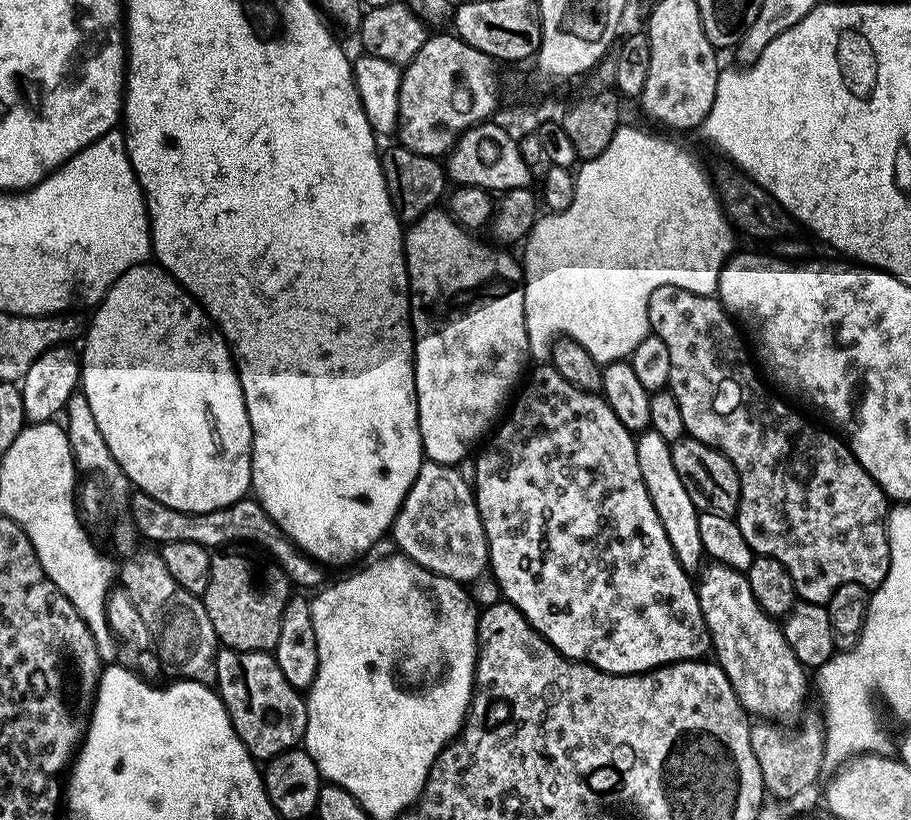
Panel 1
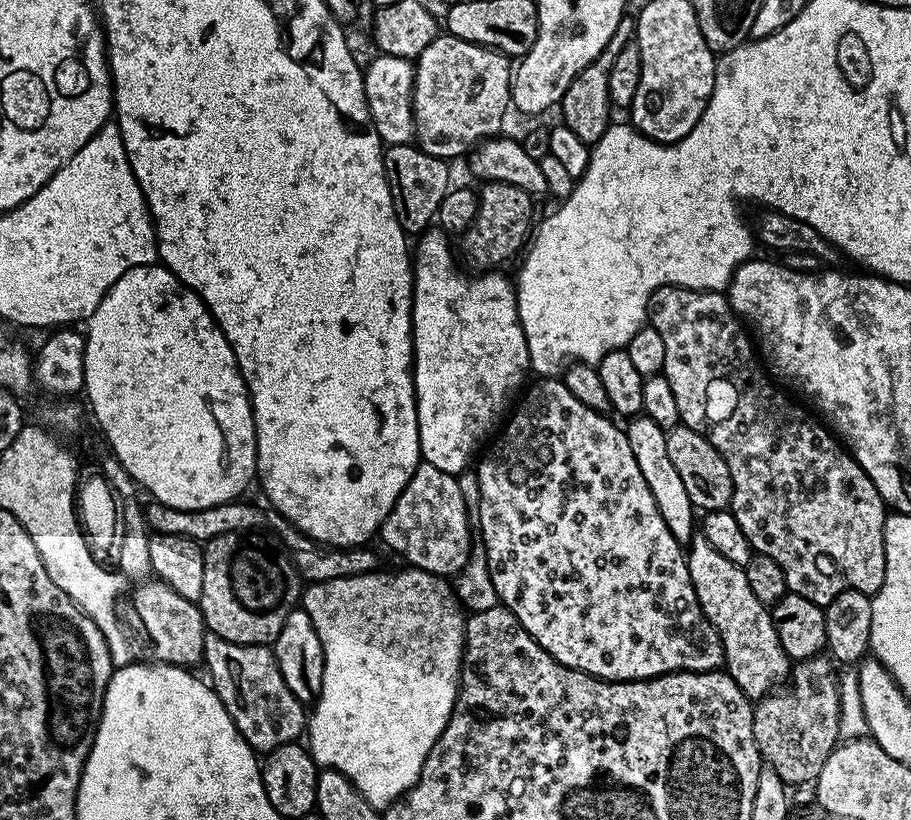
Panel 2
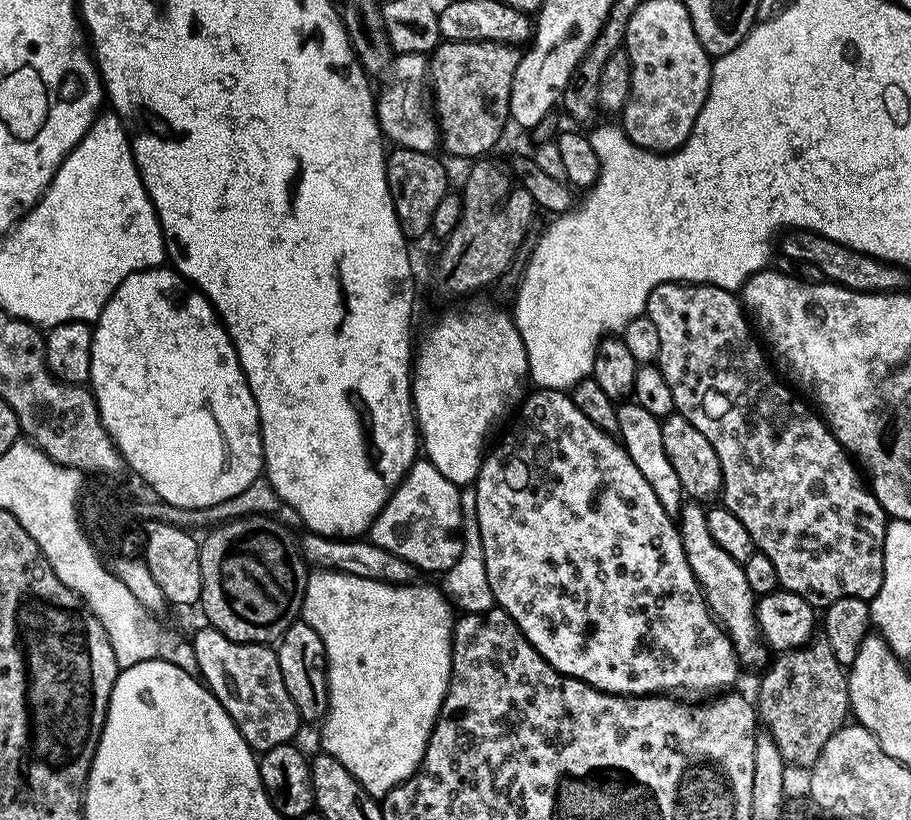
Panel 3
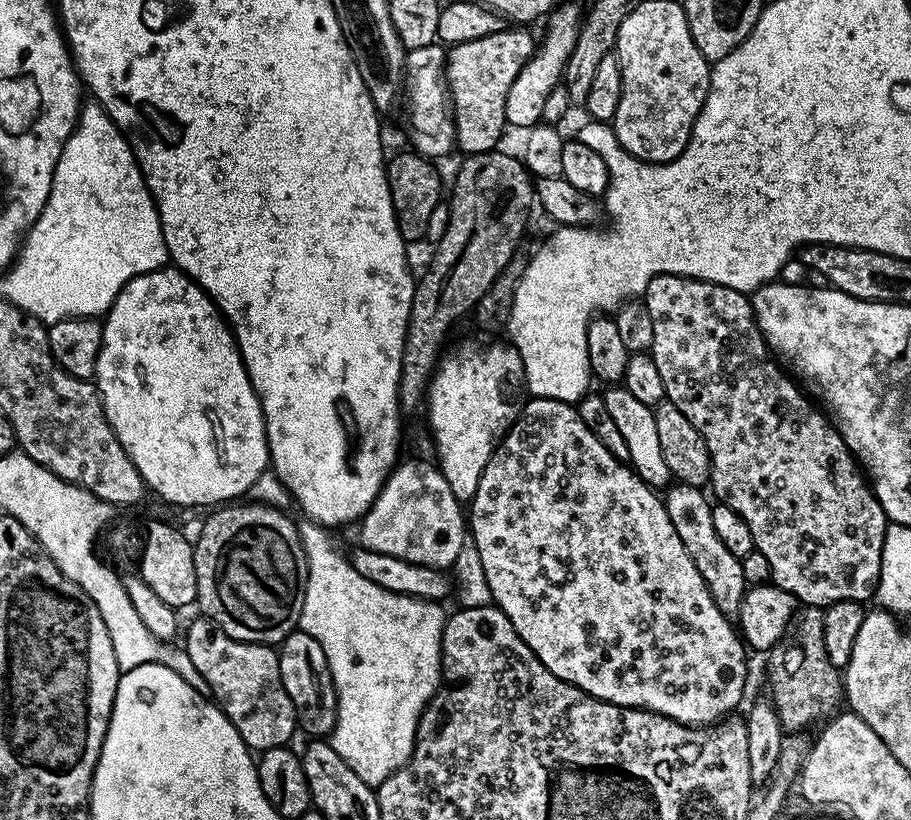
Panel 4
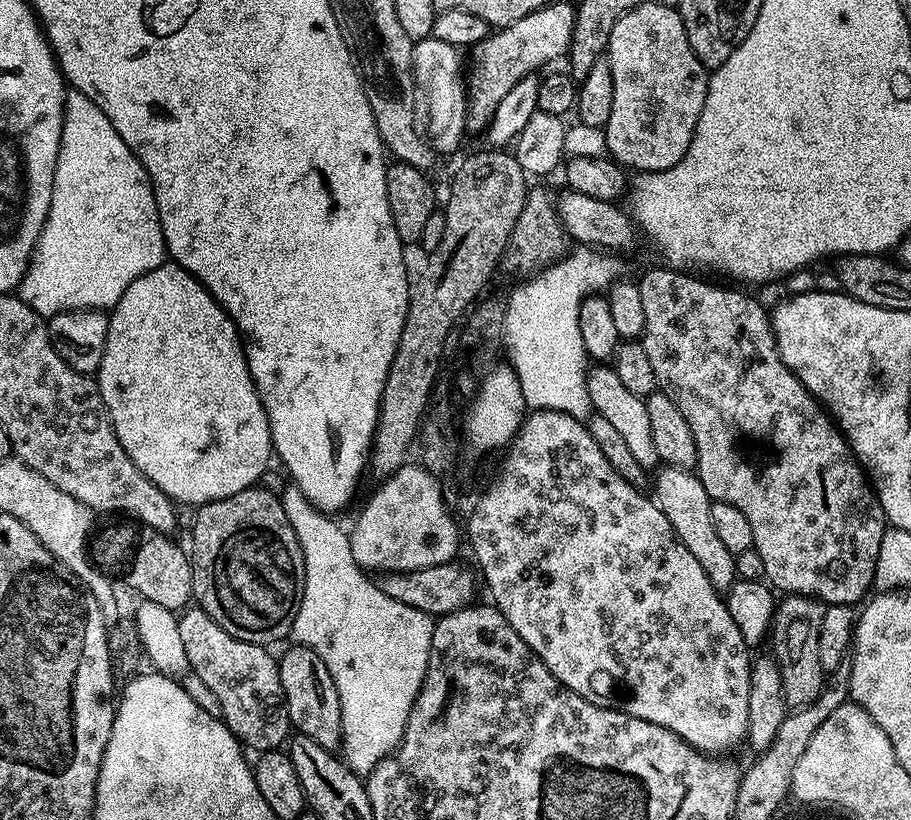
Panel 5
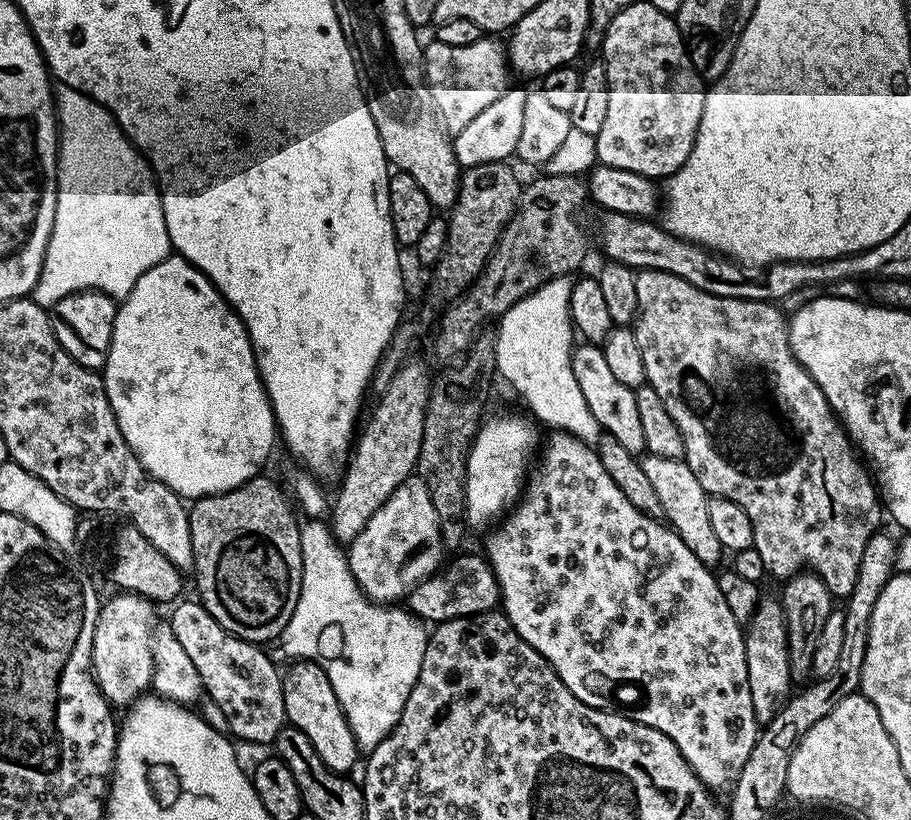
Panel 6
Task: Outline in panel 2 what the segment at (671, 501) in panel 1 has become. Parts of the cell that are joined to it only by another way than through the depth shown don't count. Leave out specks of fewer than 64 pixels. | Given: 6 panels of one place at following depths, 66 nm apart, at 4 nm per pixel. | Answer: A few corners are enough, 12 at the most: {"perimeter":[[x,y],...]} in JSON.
{"perimeter":[[649,416],[626,424],[630,450],[654,502],[682,546],[698,512]]}

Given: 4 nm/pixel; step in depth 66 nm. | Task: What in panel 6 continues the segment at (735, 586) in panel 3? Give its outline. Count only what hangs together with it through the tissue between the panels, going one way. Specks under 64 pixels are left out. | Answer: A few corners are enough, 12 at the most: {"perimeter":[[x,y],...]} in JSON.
{"perimeter":[[683,459],[640,465],[663,519],[694,558],[716,566],[726,549],[709,495]]}

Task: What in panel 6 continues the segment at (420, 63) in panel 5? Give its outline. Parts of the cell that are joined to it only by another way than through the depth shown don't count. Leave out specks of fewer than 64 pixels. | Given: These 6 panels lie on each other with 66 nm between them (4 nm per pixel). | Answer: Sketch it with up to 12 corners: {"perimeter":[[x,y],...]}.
{"perimeter":[[499,39],[423,45],[424,80],[449,137],[509,87]]}

